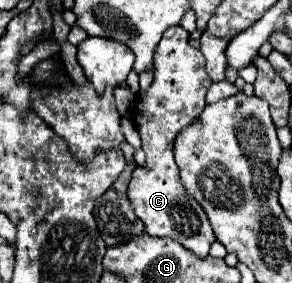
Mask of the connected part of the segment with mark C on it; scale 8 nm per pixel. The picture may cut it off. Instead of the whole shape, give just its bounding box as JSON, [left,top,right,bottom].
[129,26,215,258]

